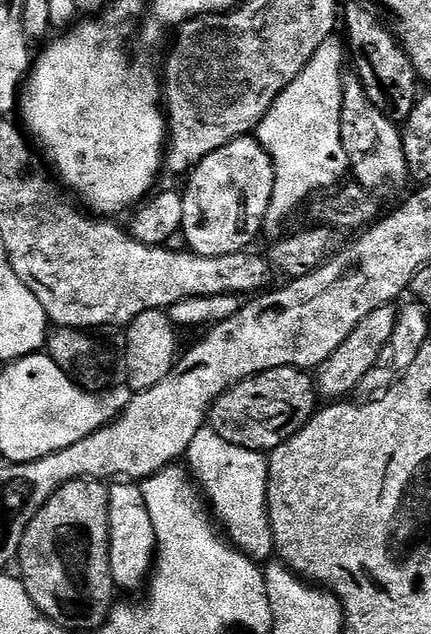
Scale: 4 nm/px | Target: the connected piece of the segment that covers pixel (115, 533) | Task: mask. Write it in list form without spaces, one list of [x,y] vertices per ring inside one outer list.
[[[116,482],[108,490],[108,557],[110,574],[117,589],[136,592],[147,585],[156,559],[156,535],[154,524],[150,522],[150,510],[146,510],[146,498],[140,484],[136,482]]]

